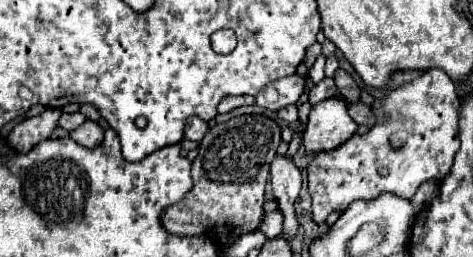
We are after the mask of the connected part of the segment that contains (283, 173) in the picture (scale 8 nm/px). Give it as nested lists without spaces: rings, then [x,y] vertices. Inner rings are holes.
[[[275,157],[271,163],[271,189],[277,209],[283,215],[281,237],[291,241],[299,231],[299,219],[295,215],[295,199],[301,191],[301,171],[287,157]]]

